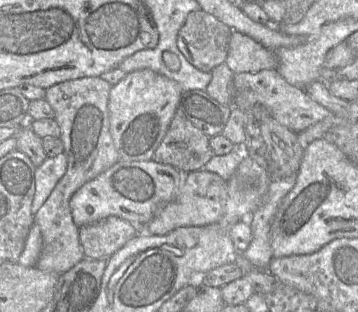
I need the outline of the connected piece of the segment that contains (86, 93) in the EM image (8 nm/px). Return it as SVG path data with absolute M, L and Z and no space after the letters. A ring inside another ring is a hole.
M97 76L61 82L46 89L45 100L53 108L54 119L60 127L59 138L67 156L67 169L33 216L42 236L42 250L35 266L40 270L61 275L84 258L79 228L73 222L69 203L79 188L119 161L109 123L108 104L112 86Z

